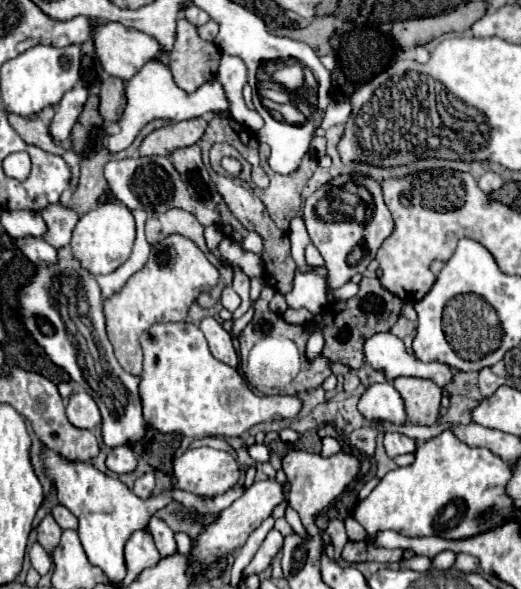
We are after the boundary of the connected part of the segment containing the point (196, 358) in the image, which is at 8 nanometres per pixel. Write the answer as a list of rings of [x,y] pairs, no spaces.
[[[168,322],[168,324],[152,324],[142,334],[142,350],[144,350],[144,370],[140,376],[140,398],[144,406],[144,420],[148,426],[162,434],[178,432],[190,438],[204,436],[240,436],[260,422],[272,422],[282,418],[294,418],[302,410],[302,400],[298,396],[256,396],[244,378],[240,378],[238,370],[216,360],[206,344],[202,330],[190,322]]]

